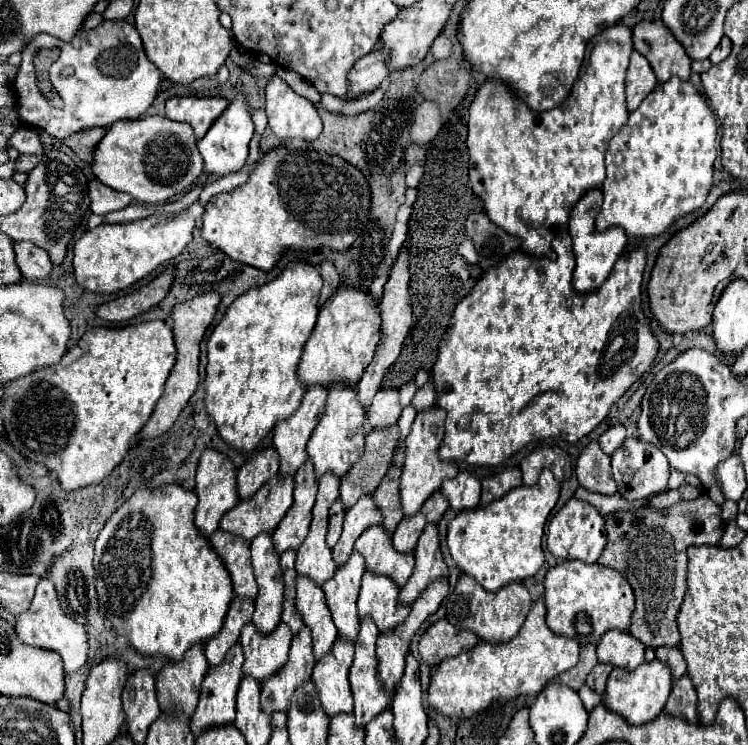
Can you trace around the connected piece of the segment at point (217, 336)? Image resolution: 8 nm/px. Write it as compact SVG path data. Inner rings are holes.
M290 263L274 281L254 287L238 297L226 311L224 319L214 327L208 339L208 367L204 379L206 411L214 421L218 435L238 453L252 453L262 439L284 419L288 419L300 405L304 387L298 383L296 365L302 349L316 325L318 297L322 289L322 277L316 267L308 263Z

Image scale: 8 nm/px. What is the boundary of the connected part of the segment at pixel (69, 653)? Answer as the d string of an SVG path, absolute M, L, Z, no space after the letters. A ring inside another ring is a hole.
M40 579L38 587L36 587L36 595L30 603L30 609L24 611L22 615L18 615L18 619L16 619L16 631L18 631L18 637L32 647L52 649L52 651L60 653L60 657L64 661L64 671L68 671L68 673L78 671L86 663L86 651L88 651L86 631L82 629L82 625L78 625L76 621L72 621L70 617L64 615L64 611L60 609L54 585L48 579Z

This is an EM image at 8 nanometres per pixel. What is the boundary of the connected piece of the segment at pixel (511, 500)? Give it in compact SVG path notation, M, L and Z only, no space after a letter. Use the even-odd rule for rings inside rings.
M544 469L540 475L540 481L534 487L516 487L496 503L490 503L488 507L480 509L468 509L460 511L448 525L448 535L446 535L446 545L450 549L450 555L460 569L460 573L470 575L476 579L486 591L496 593L502 587L510 583L522 583L524 579L532 577L538 573L538 569L544 565L544 551L542 551L542 537L544 537L544 525L548 521L550 511L554 509L558 501L560 485L556 483L554 475L550 469Z

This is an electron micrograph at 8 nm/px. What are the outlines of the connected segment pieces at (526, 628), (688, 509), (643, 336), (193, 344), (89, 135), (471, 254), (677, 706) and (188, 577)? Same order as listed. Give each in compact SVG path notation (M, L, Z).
M538 599L532 605L518 637L514 637L512 641L498 645L478 643L472 651L442 661L430 681L430 709L448 719L462 721L472 717L474 713L488 709L494 701L504 703L516 697L536 697L548 681L572 669L578 663L580 645L574 639L554 635L546 627L544 615L546 607L542 599Z
M700 495L694 501L680 501L662 511L648 507L616 511L606 517L606 533L608 545L598 563L622 573L636 595L630 633L648 649L678 647L680 633L676 627L676 615L686 595L686 549L690 545L720 543L724 535L720 507L714 505L708 495Z
M560 233L552 249L558 255L556 261L530 259L520 251L512 253L498 267L492 267L472 293L456 305L432 369L436 407L448 413L444 439L438 447L440 459L474 467L498 467L530 445L532 439L544 441L568 433L576 443L606 419L612 405L652 365L658 341L642 313L644 249L636 247L624 253L606 283L588 295L578 295L572 289L574 255L570 235Z
M202 293L202 295L196 295L194 299L190 301L184 301L184 303L178 303L174 305L172 309L172 331L174 331L174 339L176 339L176 349L178 349L178 357L176 357L176 365L166 381L166 389L152 413L152 417L148 419L148 423L142 427L140 435L142 439L154 439L158 435L162 435L166 429L170 429L174 425L174 421L178 419L180 411L186 407L188 399L192 397L192 393L196 391L196 385L198 385L198 355L200 355L200 341L208 329L208 325L212 323L214 315L216 315L216 309L220 305L220 293Z
M94 127L94 129L88 129L88 131L80 131L78 135L72 135L68 139L62 139L66 141L66 145L86 163L92 163L92 155L96 151L96 145L98 141L102 141L102 137L106 135L106 129L104 127Z
M468 239L468 241L464 241L464 243L460 243L458 253L460 253L468 263L476 263L476 259L478 259L478 253L476 253L474 245L470 243L470 239Z
M688 675L680 677L678 681L674 681L670 697L666 701L664 713L672 715L672 717L680 717L692 725L698 723L698 715L696 715L696 691L694 685L690 681Z
M164 485L154 491L136 491L106 523L96 539L96 593L98 603L106 611L106 619L114 623L116 633L126 635L128 643L146 657L160 655L166 661L182 661L184 653L218 635L232 601L232 583L226 567L214 555L208 539L198 535L194 525L196 497L180 485Z

